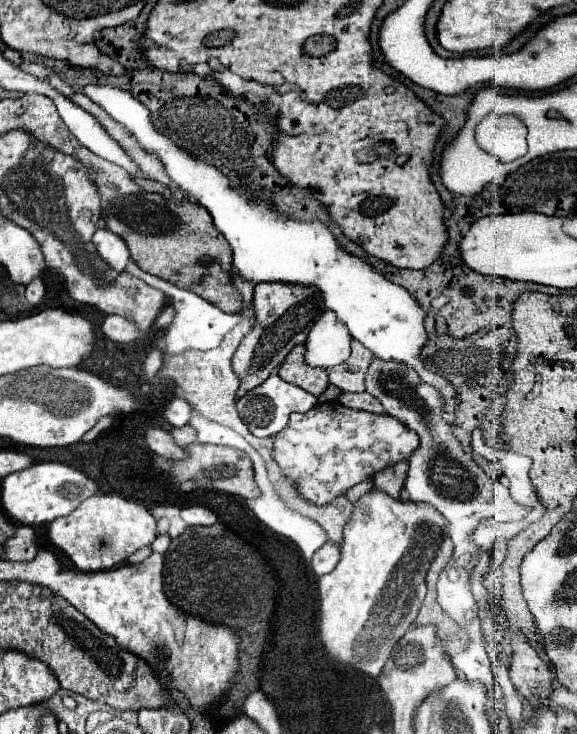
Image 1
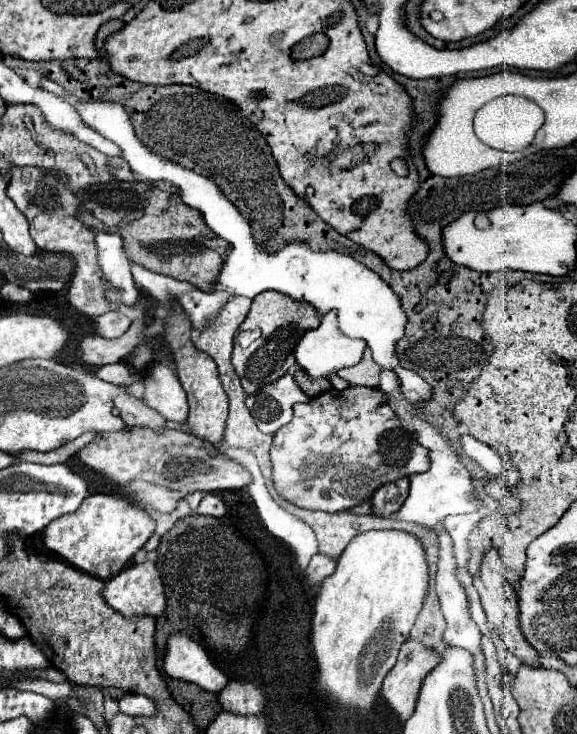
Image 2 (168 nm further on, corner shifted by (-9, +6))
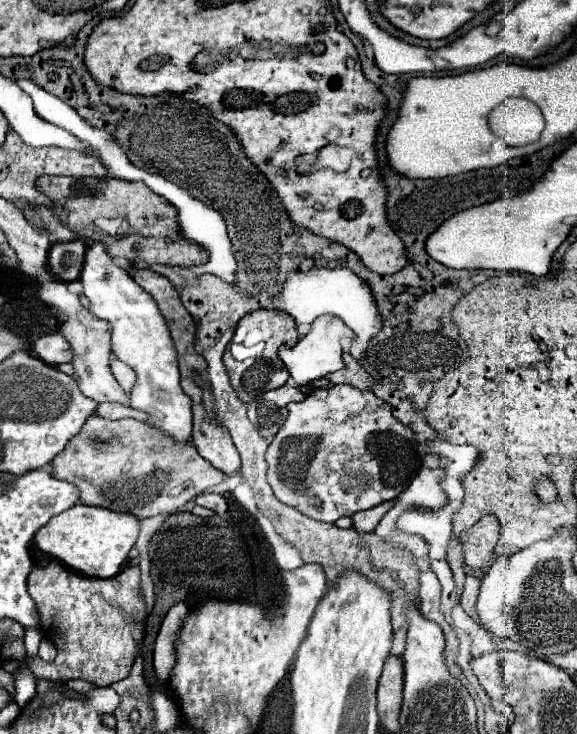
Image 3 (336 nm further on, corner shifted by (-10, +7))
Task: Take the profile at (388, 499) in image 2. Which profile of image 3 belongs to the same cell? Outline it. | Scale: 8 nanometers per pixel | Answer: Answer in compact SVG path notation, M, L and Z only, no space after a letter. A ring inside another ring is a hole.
M388 500L388 502L382 502L380 506L374 506L374 508L370 508L370 510L358 512L356 516L352 516L354 528L360 530L360 532L372 532L372 530L378 526L380 518L382 518L392 506L394 506L394 500Z

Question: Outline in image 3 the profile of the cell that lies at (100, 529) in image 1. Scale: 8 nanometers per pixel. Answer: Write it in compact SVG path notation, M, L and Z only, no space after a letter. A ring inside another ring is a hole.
M76 504L72 510L58 514L36 532L36 544L42 552L52 554L62 564L76 572L88 574L92 578L114 578L128 558L128 552L136 544L140 532L140 520L128 512L112 512L100 506Z

